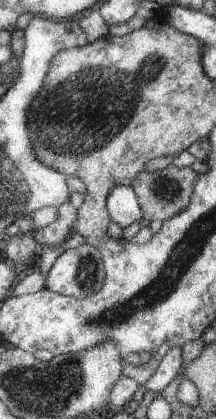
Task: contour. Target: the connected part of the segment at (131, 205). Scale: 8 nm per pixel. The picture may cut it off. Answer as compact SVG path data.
M117 186L109 194L107 207L111 221L121 228L129 227L136 221L144 221L144 211L132 186Z

